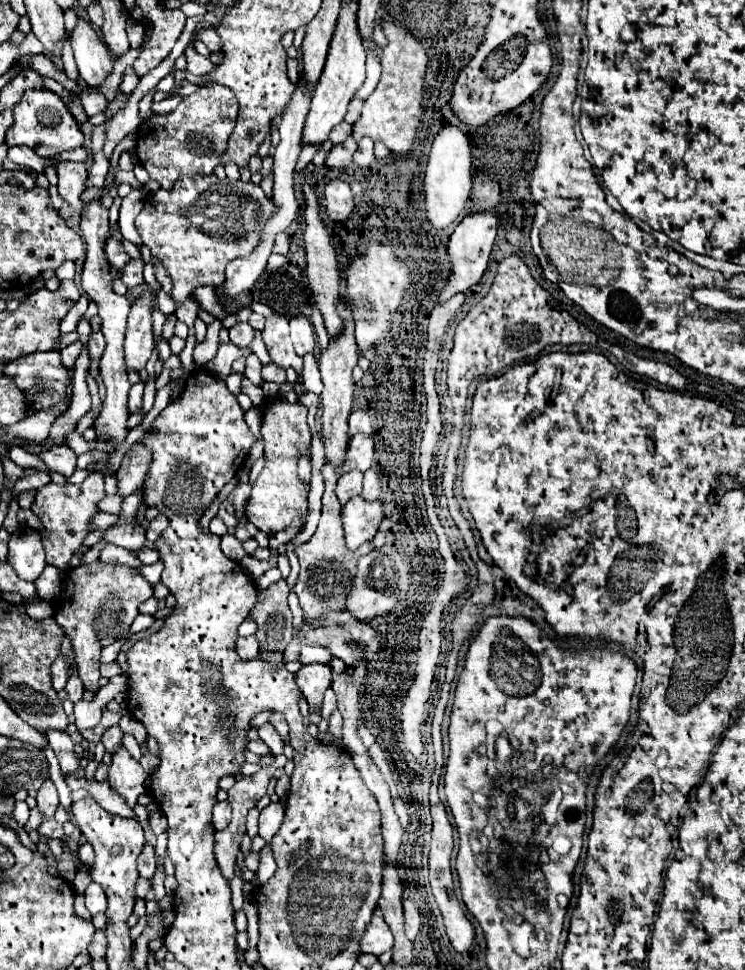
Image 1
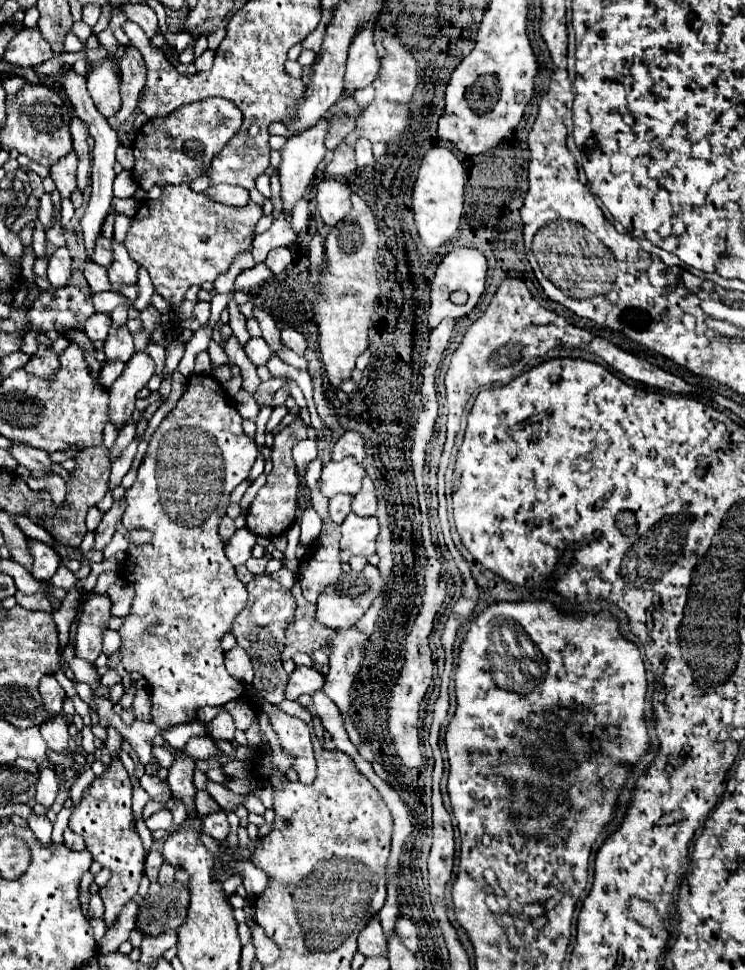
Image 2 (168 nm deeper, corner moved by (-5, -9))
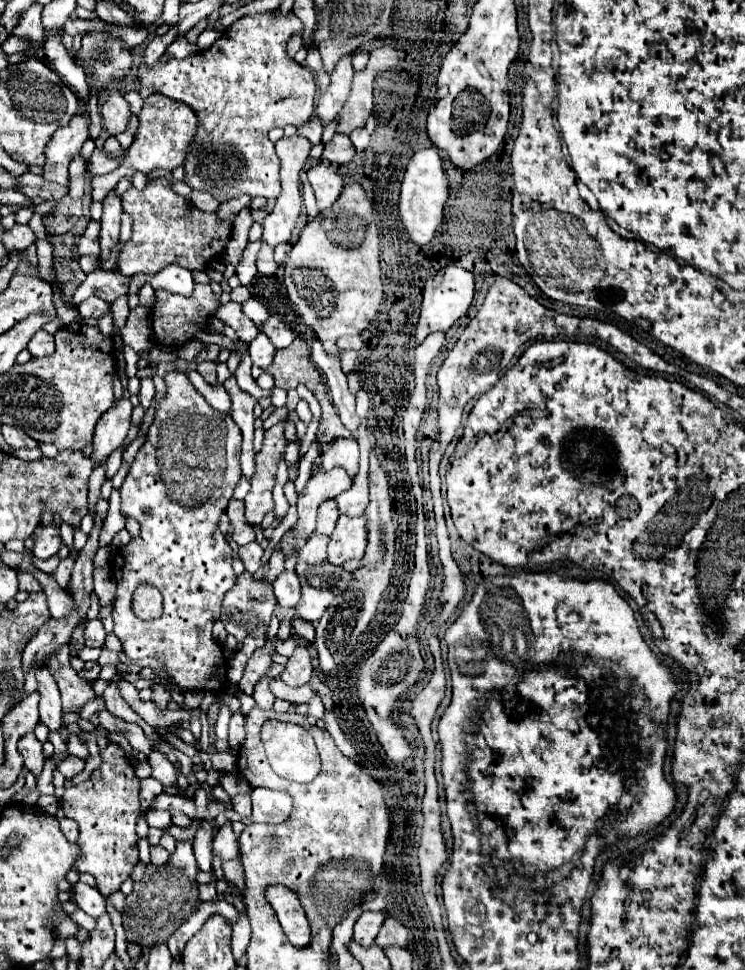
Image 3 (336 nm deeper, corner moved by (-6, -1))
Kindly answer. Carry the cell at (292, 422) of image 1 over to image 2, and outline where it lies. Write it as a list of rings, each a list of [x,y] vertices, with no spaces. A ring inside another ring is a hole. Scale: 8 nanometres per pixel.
[[[291,423],[283,427],[275,435],[273,443],[273,471],[267,475],[267,483],[259,489],[257,497],[253,499],[249,511],[247,511],[247,527],[261,537],[277,537],[283,535],[293,523],[295,523],[295,511],[297,511],[297,471],[291,457],[291,449],[295,443],[307,439],[307,427],[303,423]]]

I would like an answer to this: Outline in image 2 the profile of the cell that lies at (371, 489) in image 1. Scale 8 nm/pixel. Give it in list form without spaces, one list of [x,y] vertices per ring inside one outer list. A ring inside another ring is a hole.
[[[369,477],[363,479],[363,487],[361,491],[353,497],[353,505],[351,505],[353,513],[361,515],[361,517],[371,517],[377,511],[377,495],[375,495],[375,485]]]

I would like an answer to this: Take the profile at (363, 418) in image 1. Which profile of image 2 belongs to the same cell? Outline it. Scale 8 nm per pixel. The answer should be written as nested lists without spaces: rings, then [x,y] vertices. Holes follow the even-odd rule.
[[[347,429],[335,443],[333,447],[333,459],[335,461],[341,461],[343,457],[349,457],[353,455],[359,463],[365,459],[365,439],[361,433],[353,431],[353,429]]]

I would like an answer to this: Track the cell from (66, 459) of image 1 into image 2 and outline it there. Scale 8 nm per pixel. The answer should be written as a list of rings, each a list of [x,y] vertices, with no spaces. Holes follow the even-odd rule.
[[[17,443],[13,445],[11,449],[11,455],[19,461],[19,465],[27,467],[29,471],[51,471],[51,455],[47,451],[39,451],[31,445],[23,445],[23,443]]]

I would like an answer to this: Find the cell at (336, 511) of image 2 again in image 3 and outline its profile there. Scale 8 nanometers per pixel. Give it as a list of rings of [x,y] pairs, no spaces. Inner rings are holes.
[[[324,501],[318,509],[318,525],[316,525],[316,531],[318,533],[324,533],[324,535],[330,535],[334,531],[334,525],[336,525],[336,519],[338,519],[338,509],[336,509],[336,501]]]

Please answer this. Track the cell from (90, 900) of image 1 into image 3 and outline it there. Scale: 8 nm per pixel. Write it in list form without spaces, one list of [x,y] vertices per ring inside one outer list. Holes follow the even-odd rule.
[[[76,883],[74,885],[74,899],[78,903],[78,907],[88,913],[90,917],[100,917],[102,913],[106,913],[106,903],[104,903],[104,897],[100,895],[98,889],[94,887],[88,887],[84,883]]]

